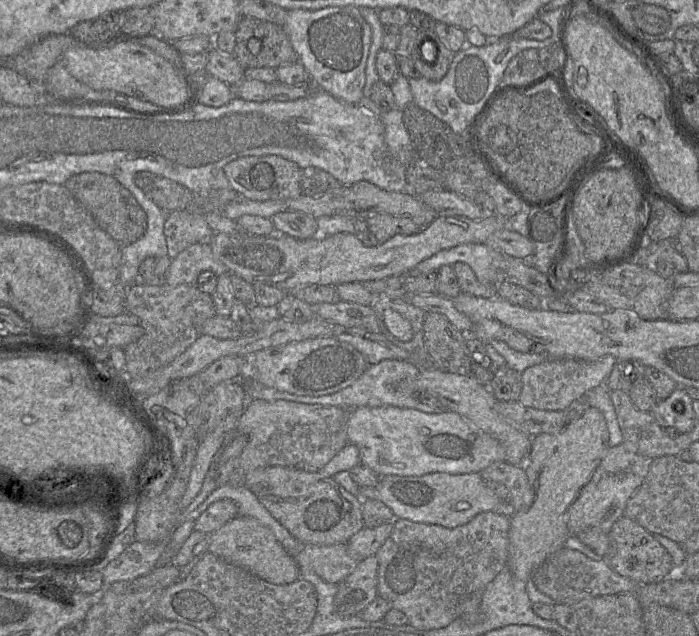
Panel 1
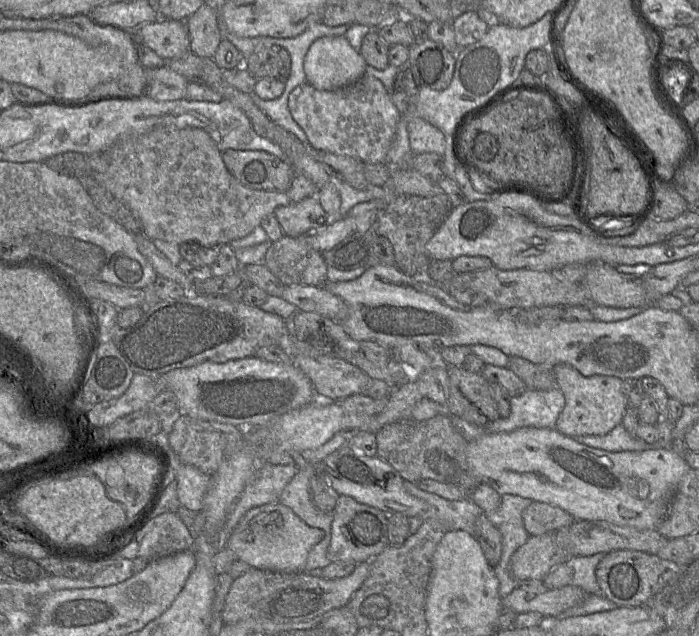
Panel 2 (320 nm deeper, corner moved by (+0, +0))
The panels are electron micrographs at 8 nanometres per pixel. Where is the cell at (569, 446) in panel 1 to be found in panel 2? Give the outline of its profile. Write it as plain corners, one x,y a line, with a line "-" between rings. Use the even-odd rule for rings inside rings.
565,363
554,366
554,375
557,386
565,397
565,407
555,425
555,429
561,434
571,438
586,435
602,436
621,424
628,408
623,380
606,375
586,377

